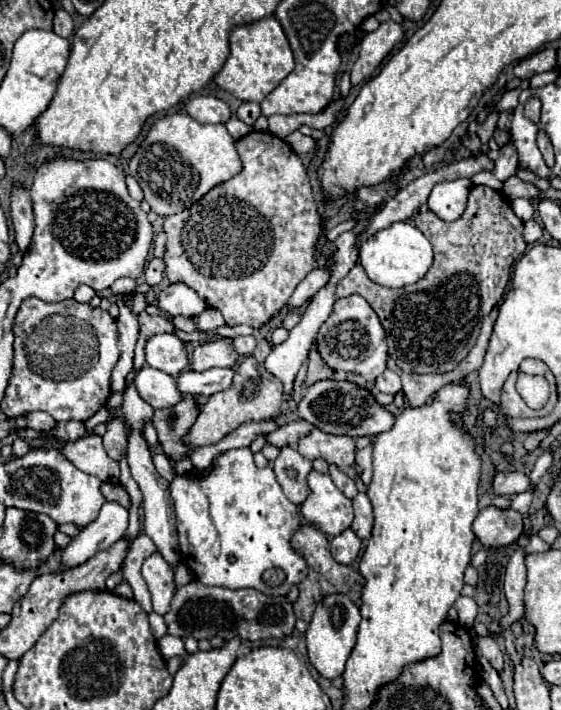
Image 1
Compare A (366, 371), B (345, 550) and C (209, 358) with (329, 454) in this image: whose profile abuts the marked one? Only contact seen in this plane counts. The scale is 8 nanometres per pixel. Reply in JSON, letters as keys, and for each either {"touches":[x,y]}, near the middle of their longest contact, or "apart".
{"A":"apart","B":"apart","C":"apart"}

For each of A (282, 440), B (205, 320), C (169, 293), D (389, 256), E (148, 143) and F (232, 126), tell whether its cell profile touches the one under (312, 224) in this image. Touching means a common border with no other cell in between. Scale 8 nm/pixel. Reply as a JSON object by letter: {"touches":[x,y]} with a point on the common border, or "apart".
{"A":"apart","B":{"touches":[220,312]},"C":{"touches":[192,288]},"D":"apart","E":{"touches":[214,185]},"F":{"touches":[244,135]}}

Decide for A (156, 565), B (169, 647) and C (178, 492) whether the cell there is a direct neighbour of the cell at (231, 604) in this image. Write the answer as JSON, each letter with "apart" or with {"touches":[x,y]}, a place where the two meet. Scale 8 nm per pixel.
{"A":{"touches":[170,601]},"B":{"touches":[175,636]},"C":{"touches":[238,589]}}

